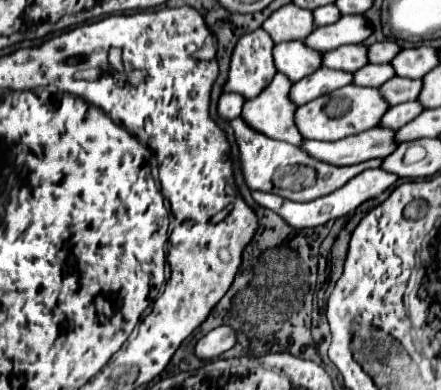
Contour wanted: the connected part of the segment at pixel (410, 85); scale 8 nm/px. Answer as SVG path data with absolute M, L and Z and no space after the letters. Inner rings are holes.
M392 77L390 81L386 81L380 91L384 93L384 97L388 97L390 105L398 105L404 101L414 101L418 99L420 91L422 91L422 81L420 79L404 79L404 77Z

